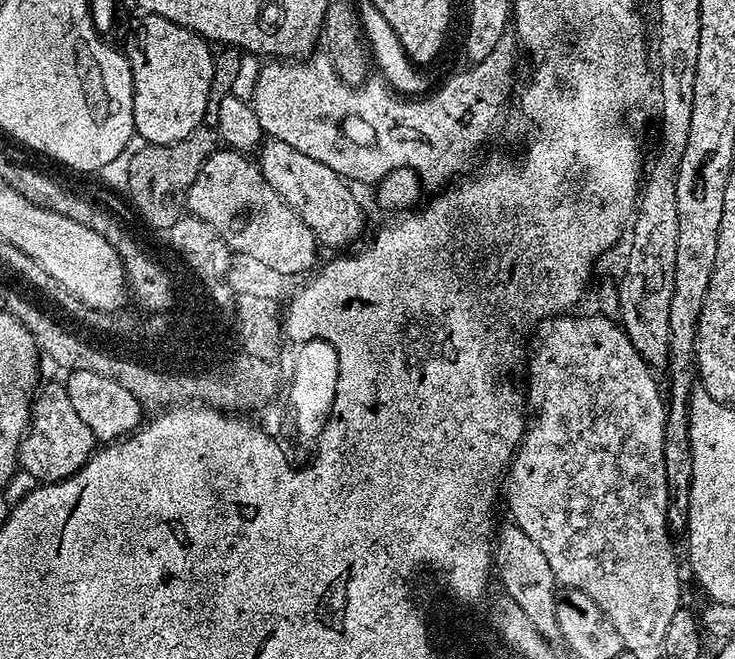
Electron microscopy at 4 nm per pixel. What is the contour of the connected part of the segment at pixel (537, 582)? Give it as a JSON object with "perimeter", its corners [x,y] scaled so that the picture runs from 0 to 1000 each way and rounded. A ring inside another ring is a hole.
{"perimeter":[[[690,792],[691,795],[682,794],[679,797],[678,806],[672,813],[672,856],[678,863],[678,874],[680,868],[680,880],[686,885],[684,897],[695,906],[699,914],[705,914],[706,921],[710,924],[714,938],[727,947],[727,954],[731,956],[732,965],[739,965],[744,973],[755,973],[762,964],[759,956],[759,932],[756,930],[756,907],[759,903],[759,888],[756,879],[754,877],[754,865],[748,865],[748,853],[743,853],[743,841],[737,841],[737,835],[732,835],[732,829],[727,824],[725,818],[721,816],[721,810],[716,810],[707,800],[703,798],[701,792]]]}

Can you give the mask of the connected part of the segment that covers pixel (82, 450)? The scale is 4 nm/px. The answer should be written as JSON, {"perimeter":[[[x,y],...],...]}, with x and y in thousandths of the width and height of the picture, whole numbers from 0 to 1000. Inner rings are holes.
{"perimeter":[[[86,581],[65,583],[53,590],[52,605],[44,616],[44,636],[41,648],[33,657],[33,668],[27,672],[24,687],[24,704],[29,712],[33,710],[41,721],[54,734],[72,734],[80,728],[95,725],[101,719],[106,719],[106,713],[112,713],[112,707],[117,707],[117,701],[132,684],[133,669],[131,660],[122,653],[122,646],[117,646],[117,640],[112,640],[112,634],[101,624],[101,616],[95,610],[95,598],[91,587]]]}

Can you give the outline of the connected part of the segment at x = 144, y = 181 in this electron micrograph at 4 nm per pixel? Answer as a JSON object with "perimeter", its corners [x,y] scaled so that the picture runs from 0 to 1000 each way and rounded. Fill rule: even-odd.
{"perimeter":[[[273,191],[260,200],[248,215],[235,219],[204,219],[177,246],[177,270],[171,296],[180,302],[185,322],[207,346],[227,349],[248,326],[248,299],[269,270],[275,246],[286,232],[295,229],[297,206],[287,193]]]}

